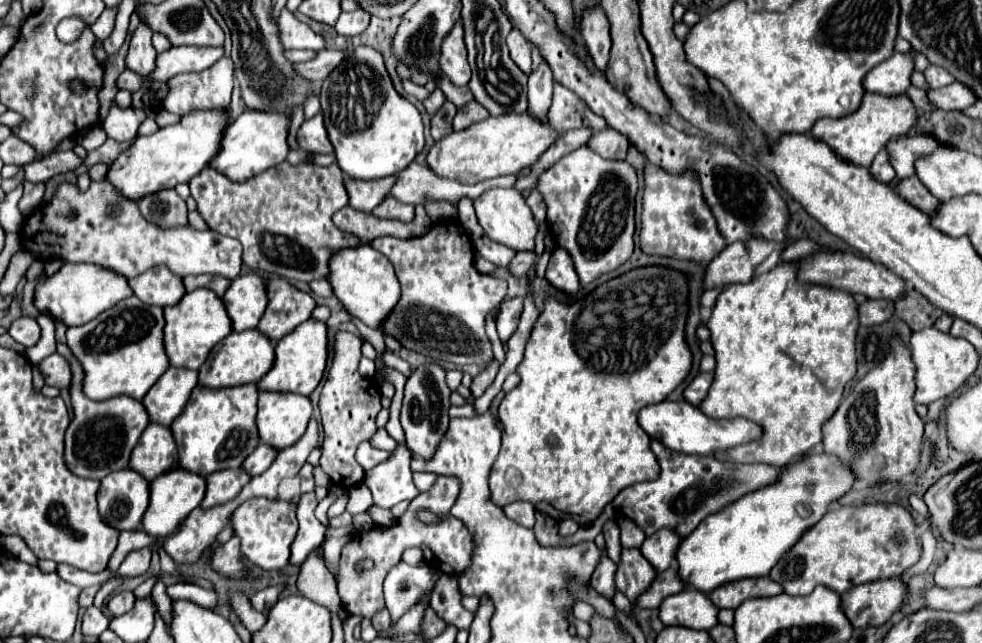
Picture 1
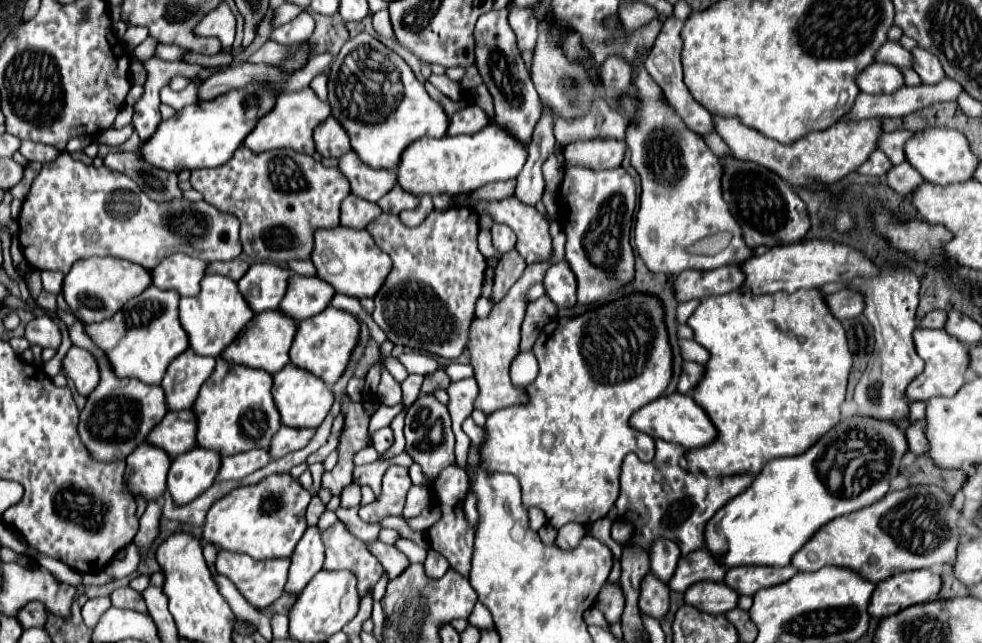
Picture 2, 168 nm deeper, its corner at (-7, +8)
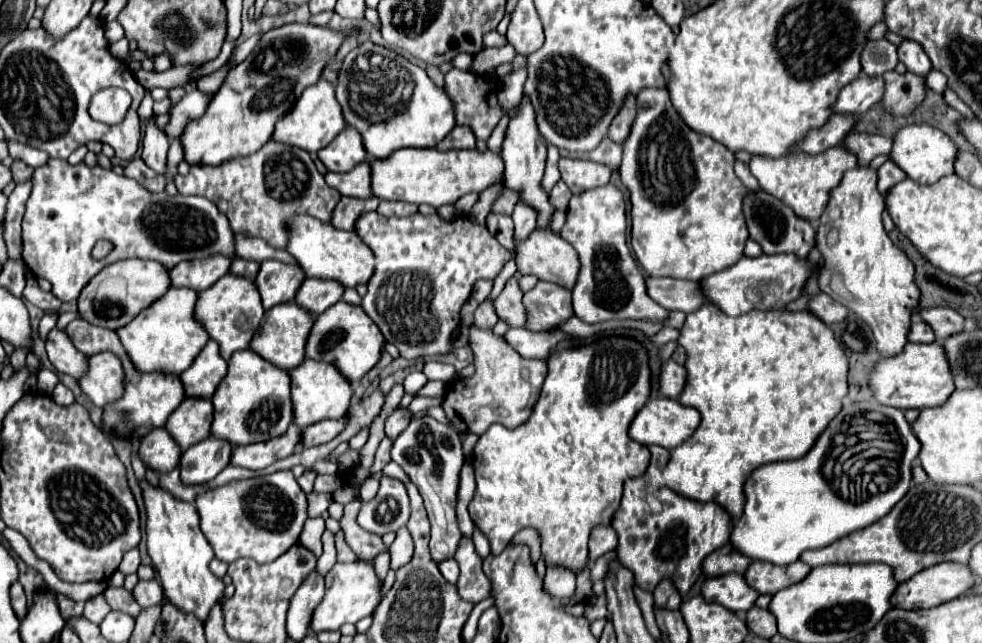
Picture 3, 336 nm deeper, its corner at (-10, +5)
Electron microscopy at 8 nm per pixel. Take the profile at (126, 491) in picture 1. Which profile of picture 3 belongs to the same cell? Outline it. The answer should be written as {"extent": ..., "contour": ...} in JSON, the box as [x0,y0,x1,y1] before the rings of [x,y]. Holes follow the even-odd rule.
{"extent":[138,428,180,474],"contour":[[[166,428],[152,430],[146,438],[142,438],[140,448],[138,448],[138,458],[144,462],[146,468],[166,474],[178,466],[180,460],[180,450],[178,444],[166,434]]]}

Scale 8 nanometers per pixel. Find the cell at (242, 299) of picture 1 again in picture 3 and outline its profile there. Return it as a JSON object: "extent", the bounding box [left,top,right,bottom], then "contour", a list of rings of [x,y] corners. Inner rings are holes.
{"extent":[254,260,306,310],"contour":[[[266,260],[260,264],[260,272],[254,278],[256,288],[262,296],[264,310],[270,310],[276,304],[294,300],[296,290],[300,288],[306,274],[300,266],[282,264],[278,260]]]}

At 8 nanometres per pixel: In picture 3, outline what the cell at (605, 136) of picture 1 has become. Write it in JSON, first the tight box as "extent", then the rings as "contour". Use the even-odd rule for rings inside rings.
{"extent":[560,158,612,194],"contour":[[[560,158],[560,174],[572,194],[580,194],[584,190],[608,184],[612,170],[610,166],[602,166],[600,162]]]}

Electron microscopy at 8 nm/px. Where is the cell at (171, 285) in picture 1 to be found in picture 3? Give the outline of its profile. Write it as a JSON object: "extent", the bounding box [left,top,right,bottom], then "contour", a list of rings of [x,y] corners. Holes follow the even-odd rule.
{"extent":[168,254,230,292],"contour":[[[220,254],[208,256],[208,262],[180,262],[178,266],[168,270],[170,282],[172,286],[184,286],[202,292],[228,272],[230,262],[230,258]]]}

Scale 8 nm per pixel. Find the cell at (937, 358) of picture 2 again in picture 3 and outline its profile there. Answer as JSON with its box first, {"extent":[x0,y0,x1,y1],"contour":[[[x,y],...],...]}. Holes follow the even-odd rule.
{"extent":[870,342,954,410],"contour":[[[908,342],[902,354],[878,360],[874,372],[870,374],[870,388],[880,404],[894,406],[900,410],[908,408],[928,408],[942,406],[950,394],[954,392],[954,380],[950,374],[950,364],[946,362],[946,350],[942,350],[940,342],[930,344],[914,344]]]}

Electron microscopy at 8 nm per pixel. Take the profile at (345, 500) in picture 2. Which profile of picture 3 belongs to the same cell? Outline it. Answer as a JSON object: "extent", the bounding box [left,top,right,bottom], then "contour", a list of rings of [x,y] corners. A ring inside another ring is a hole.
{"extent":[340,500,388,560],"contour":[[[354,500],[350,504],[344,506],[344,518],[340,520],[340,526],[346,534],[346,542],[348,546],[364,560],[374,560],[378,554],[386,552],[388,548],[382,544],[382,538],[372,534],[372,532],[366,532],[364,528],[358,526],[356,522],[356,514],[360,510],[360,500]]]}

